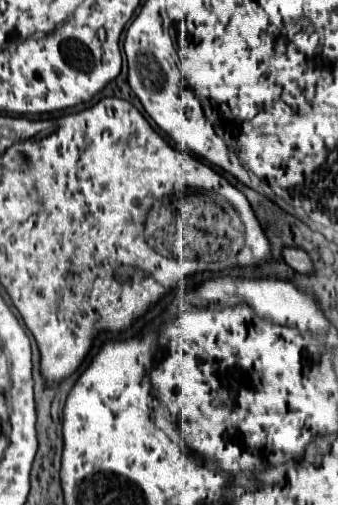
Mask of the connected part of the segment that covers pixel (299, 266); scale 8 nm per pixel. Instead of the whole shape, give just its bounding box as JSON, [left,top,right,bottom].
[283,249,315,275]

